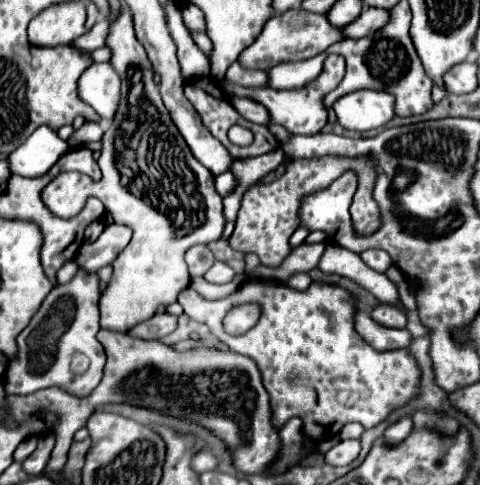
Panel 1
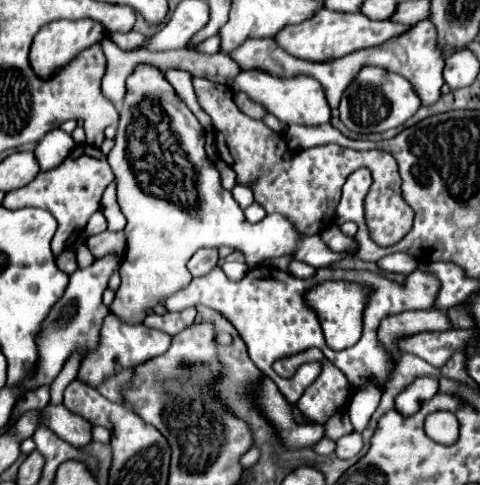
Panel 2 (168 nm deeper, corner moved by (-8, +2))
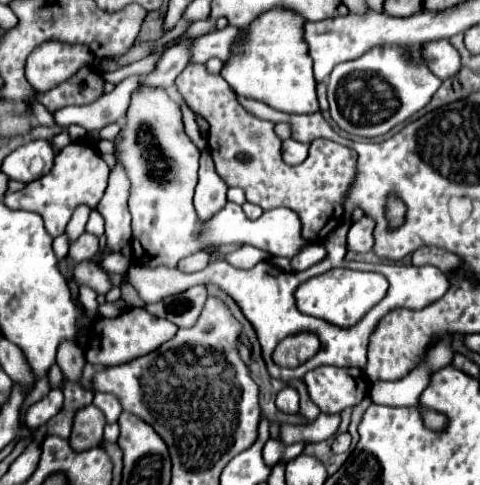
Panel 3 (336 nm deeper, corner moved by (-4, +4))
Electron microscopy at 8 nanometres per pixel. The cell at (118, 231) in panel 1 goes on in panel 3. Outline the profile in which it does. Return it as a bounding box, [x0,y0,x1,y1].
[68,232,100,262]

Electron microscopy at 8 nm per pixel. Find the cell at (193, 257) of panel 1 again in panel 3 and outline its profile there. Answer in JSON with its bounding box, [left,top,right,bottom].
[178,252,210,272]

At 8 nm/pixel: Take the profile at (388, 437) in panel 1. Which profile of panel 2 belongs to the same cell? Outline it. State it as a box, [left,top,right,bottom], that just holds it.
[396,376,438,416]

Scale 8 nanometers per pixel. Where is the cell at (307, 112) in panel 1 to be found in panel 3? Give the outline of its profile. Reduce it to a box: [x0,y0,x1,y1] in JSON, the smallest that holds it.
[222,10,320,114]

